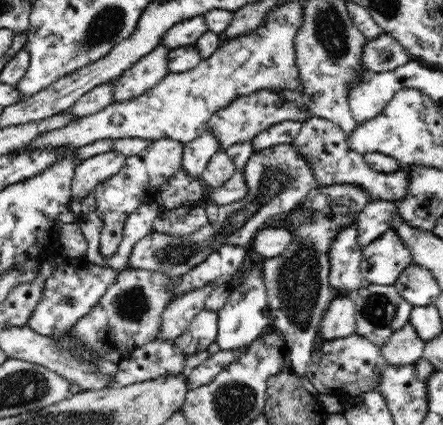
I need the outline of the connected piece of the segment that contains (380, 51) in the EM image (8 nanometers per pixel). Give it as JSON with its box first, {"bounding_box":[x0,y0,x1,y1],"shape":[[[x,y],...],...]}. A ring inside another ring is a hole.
{"bounding_box":[348,34,415,90],"shape":[[[380,34],[374,38],[367,38],[360,52],[360,65],[362,72],[358,72],[356,78],[350,78],[348,90],[359,85],[366,77],[366,74],[381,73],[394,70],[398,66],[404,66],[409,60],[415,60],[412,54],[408,55],[406,48],[402,46],[395,38],[388,34]]]}

